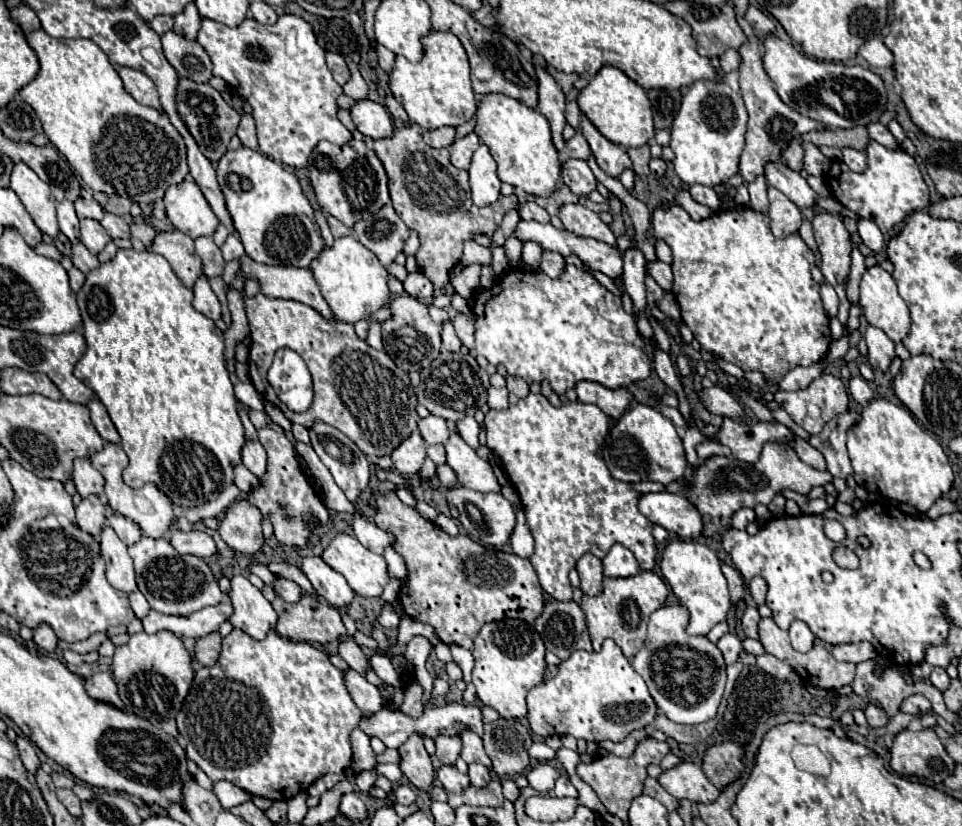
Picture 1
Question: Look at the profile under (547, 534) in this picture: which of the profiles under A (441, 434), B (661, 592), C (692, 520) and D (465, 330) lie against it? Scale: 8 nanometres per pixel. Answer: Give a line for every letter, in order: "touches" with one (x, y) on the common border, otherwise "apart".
A: apart
B: touches (648, 570)
C: touches (641, 512)
D: apart

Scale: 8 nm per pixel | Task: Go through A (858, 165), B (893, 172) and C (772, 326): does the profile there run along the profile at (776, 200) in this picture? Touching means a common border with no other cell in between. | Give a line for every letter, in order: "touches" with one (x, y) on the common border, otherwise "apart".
A: apart
B: apart
C: touches (773, 233)

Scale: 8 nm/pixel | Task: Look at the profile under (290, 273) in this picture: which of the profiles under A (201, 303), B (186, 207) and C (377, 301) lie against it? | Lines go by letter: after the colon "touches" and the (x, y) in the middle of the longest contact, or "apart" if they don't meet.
A: apart
B: apart
C: touches (321, 293)

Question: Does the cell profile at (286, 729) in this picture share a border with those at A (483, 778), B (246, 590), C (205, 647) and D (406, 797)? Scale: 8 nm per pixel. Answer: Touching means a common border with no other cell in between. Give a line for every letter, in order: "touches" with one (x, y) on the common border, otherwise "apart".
A: apart
B: touches (250, 635)
C: touches (217, 656)
D: apart

